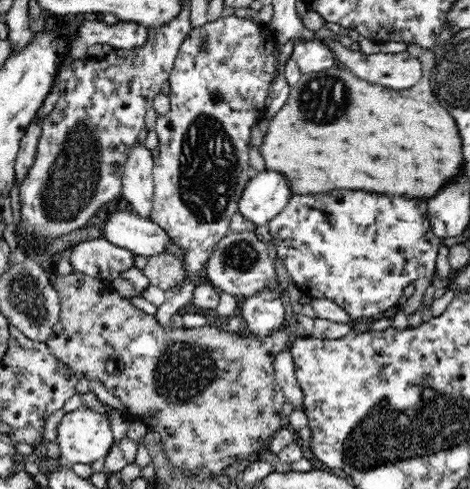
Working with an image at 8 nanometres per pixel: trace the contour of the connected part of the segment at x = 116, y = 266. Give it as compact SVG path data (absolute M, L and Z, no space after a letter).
M100 237L74 246L69 262L76 272L111 284L122 272L134 267L134 256L130 250Z

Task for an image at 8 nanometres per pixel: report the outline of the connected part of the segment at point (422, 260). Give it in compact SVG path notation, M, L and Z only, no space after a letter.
M332 190L330 192L322 192L318 194L306 194L302 196L293 195L285 206L282 212L279 212L270 222L267 222L267 227L270 236L273 238L273 244L278 250L278 257L284 263L287 273L290 274L291 280L303 292L304 295L313 298L330 298L334 300L340 308L343 308L352 319L370 318L370 316L378 316L382 312L386 312L392 306L399 306L404 300L404 288L408 284L412 284L416 278L428 278L433 276L436 271L436 259L438 250L444 240L438 238L431 229L427 217L428 199L413 198L404 196L389 196L381 193L372 193L362 190Z

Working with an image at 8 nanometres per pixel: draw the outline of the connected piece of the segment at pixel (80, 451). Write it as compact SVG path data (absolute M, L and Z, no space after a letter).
M84 408L66 412L57 428L61 464L92 464L104 458L116 441L103 414Z

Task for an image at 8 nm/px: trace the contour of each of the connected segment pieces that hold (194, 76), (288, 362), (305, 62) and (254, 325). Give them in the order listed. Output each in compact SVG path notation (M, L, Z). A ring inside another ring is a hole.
M236 15L222 16L214 22L206 22L204 26L198 26L198 28L191 28L188 38L182 42L180 46L180 52L174 60L174 68L170 72L170 93L168 98L170 99L170 110L162 115L156 121L155 131L158 133L159 148L158 156L155 159L155 166L153 169L153 182L154 182L154 197L153 206L151 208L151 216L149 217L154 223L164 228L164 231L168 233L172 243L177 244L180 249L186 249L186 255L184 258L184 265L186 268L186 275L188 278L194 278L201 275L201 272L206 266L207 261L212 257L215 252L216 244L222 240L230 232L228 226L232 216L238 212L238 204L241 200L243 191L246 189L248 182L251 180L248 176L250 172L250 158L249 158L249 144L251 138L251 130L257 121L264 117L266 112L266 99L268 98L269 88L274 77L277 75L277 47L278 44L275 40L266 40L264 34L260 31L261 27L256 25L252 19L241 18Z
M289 349L283 350L274 358L273 367L274 376L280 383L287 402L293 404L296 409L302 409L304 407L304 394L295 375L293 356Z
M318 39L298 41L293 46L291 58L299 66L302 74L322 72L338 65L328 45Z
M264 288L258 294L245 299L237 313L248 324L248 330L254 336L263 338L272 336L284 324L284 304L280 294Z

